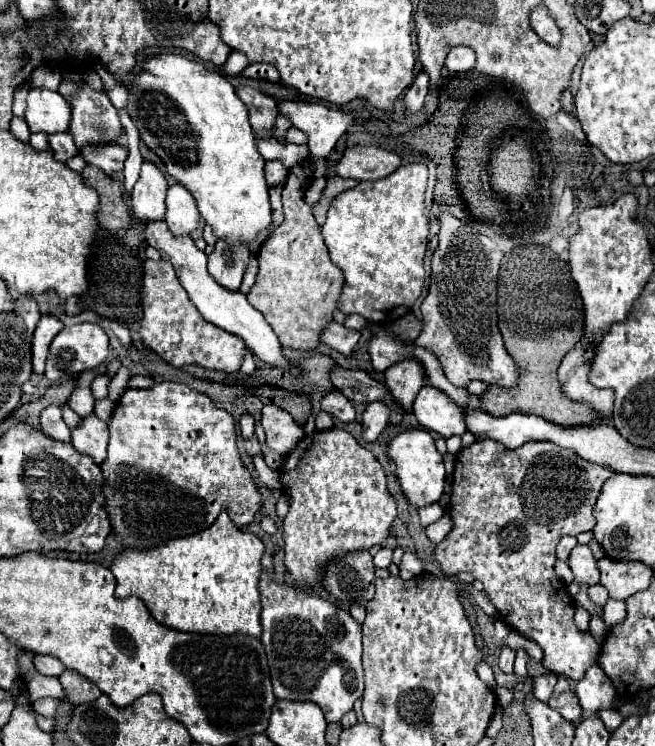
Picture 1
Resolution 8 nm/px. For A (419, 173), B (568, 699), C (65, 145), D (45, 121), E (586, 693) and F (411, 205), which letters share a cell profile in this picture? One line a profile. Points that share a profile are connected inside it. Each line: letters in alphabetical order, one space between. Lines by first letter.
A F
B
C
D
E

